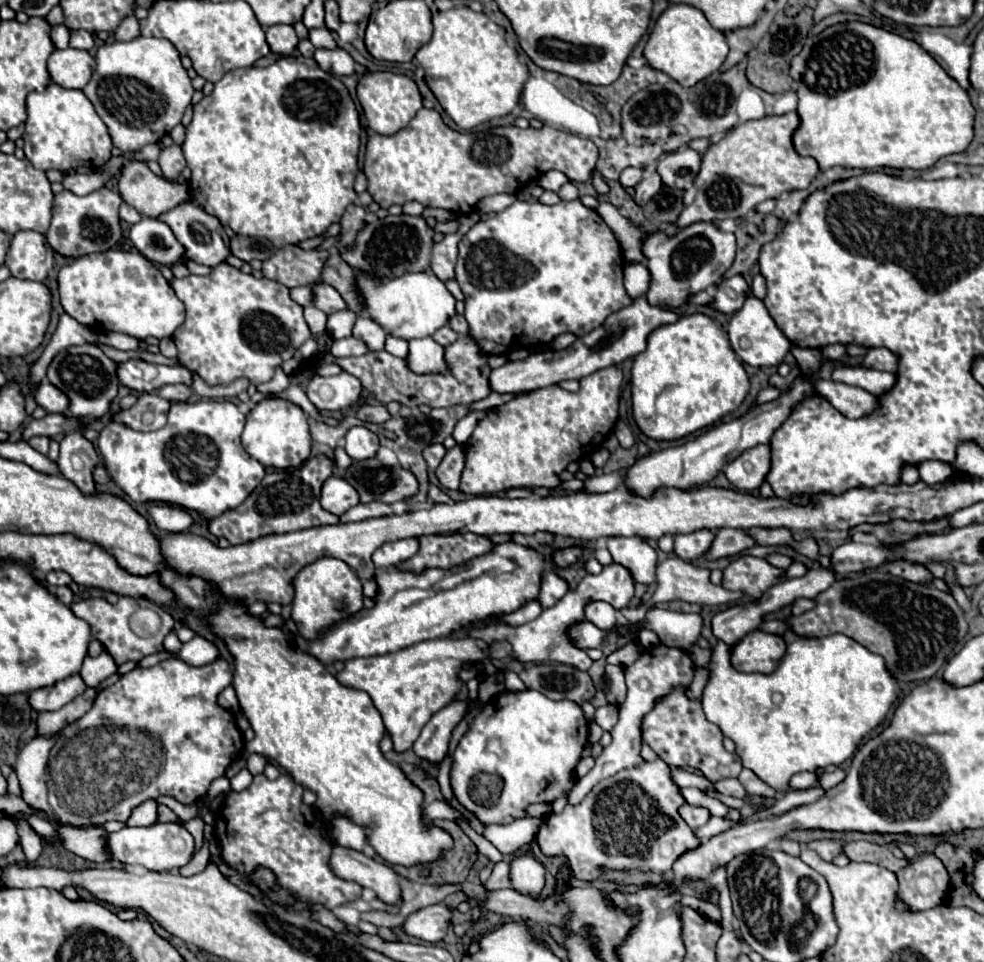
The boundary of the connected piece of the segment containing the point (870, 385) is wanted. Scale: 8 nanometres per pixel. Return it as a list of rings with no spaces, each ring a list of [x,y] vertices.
[[[858,367],[834,369],[832,379],[846,383],[846,385],[860,387],[872,395],[880,395],[880,391],[888,391],[888,387],[892,387],[892,383],[896,383],[894,373],[876,371],[876,369],[858,369]]]

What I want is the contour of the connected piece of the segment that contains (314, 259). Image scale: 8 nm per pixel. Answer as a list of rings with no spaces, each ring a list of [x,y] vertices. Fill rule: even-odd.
[[[288,245],[278,249],[270,259],[262,263],[262,275],[286,287],[312,285],[320,277],[324,255],[328,255],[328,251],[304,251],[296,245]]]

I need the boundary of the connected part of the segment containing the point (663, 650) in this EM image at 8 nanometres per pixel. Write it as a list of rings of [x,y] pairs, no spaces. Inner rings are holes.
[[[656,645],[652,649],[646,649],[630,667],[624,669],[626,675],[626,699],[624,703],[618,705],[618,723],[612,727],[612,743],[608,747],[604,747],[604,751],[600,753],[600,757],[596,757],[594,767],[588,771],[586,777],[578,779],[576,787],[570,793],[568,803],[580,803],[580,799],[584,799],[584,795],[602,779],[616,775],[622,769],[634,769],[638,765],[644,763],[644,759],[640,757],[640,747],[642,747],[642,721],[646,717],[648,711],[652,711],[654,703],[658,697],[664,697],[668,691],[672,691],[672,687],[684,685],[688,687],[692,683],[694,677],[694,663],[688,655],[688,651],[682,649],[672,649],[666,645]]]

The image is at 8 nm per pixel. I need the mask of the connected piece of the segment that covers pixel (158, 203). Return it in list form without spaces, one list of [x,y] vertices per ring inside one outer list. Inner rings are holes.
[[[124,161],[118,177],[118,193],[124,203],[150,219],[190,199],[188,185],[156,177],[144,161]]]

